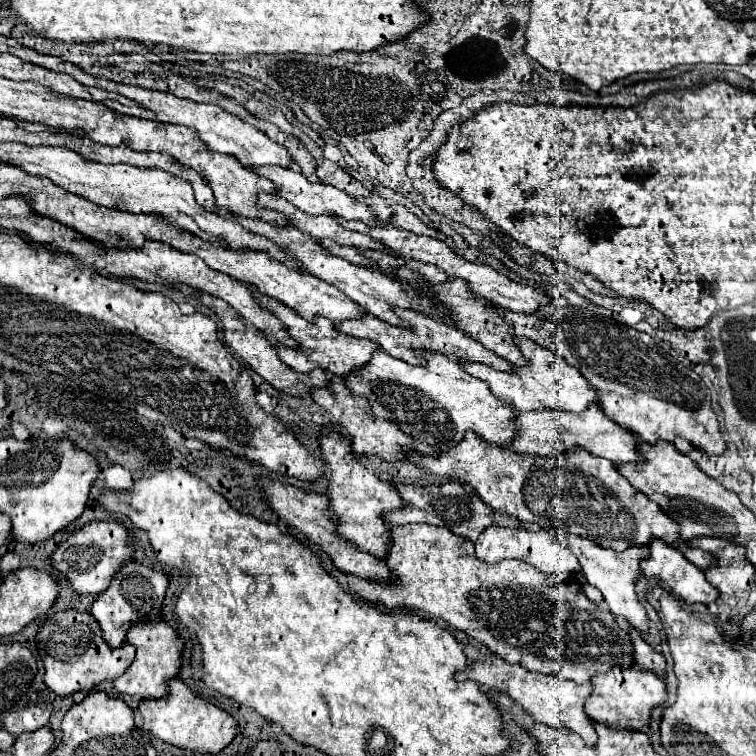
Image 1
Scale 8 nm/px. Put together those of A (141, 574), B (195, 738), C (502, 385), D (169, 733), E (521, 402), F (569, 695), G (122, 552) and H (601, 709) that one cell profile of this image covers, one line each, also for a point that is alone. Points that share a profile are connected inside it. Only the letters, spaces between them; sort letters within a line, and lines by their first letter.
A
B D
C E
F
G
H

